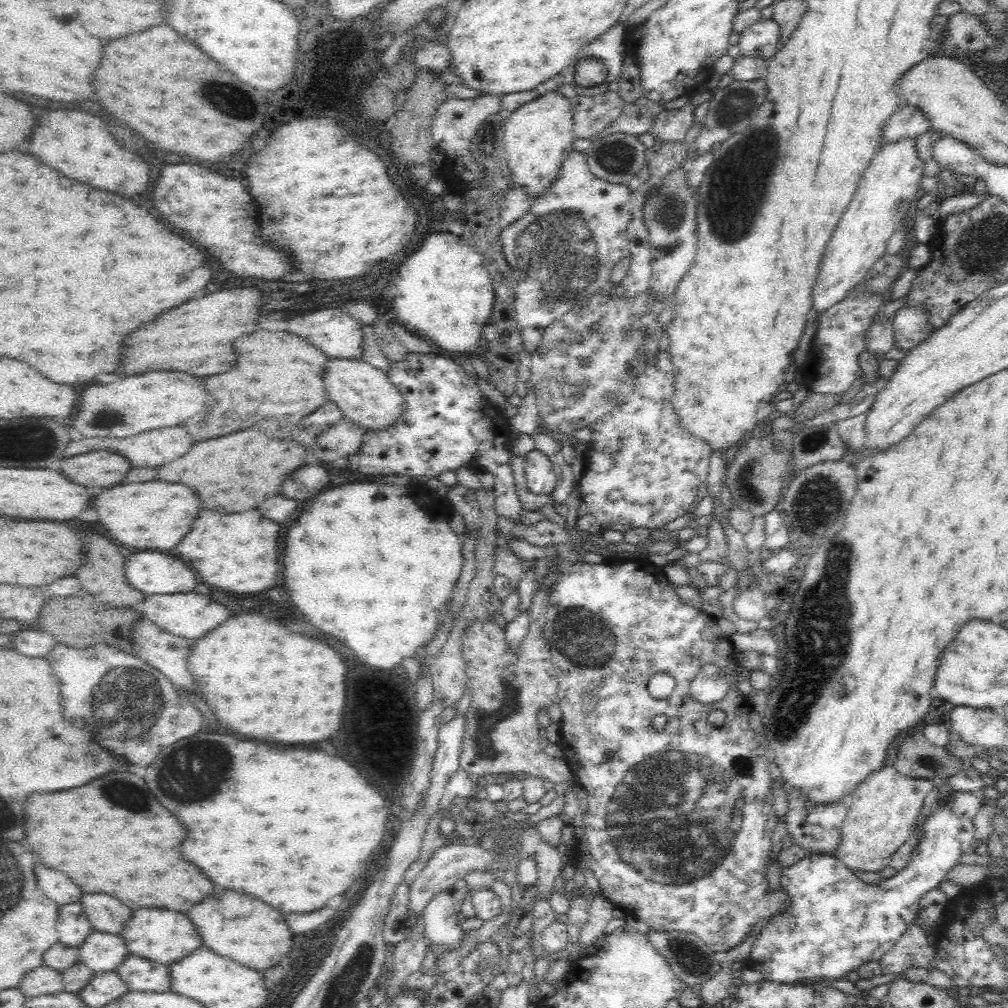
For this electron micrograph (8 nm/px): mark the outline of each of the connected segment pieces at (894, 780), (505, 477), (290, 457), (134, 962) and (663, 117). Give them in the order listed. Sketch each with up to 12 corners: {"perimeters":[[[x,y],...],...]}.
{"perimeters":[[[892,766],[850,793],[832,855],[876,872],[914,834],[933,788]],[[407,352],[385,375],[403,396],[365,429],[362,474],[495,478],[495,512],[520,500],[475,379],[445,353]],[[256,428],[194,444],[156,480],[244,510],[306,462]],[[126,955],[115,968],[130,992],[168,992],[167,965]],[[691,104],[654,117],[648,133],[659,144],[682,143],[692,126]]]}

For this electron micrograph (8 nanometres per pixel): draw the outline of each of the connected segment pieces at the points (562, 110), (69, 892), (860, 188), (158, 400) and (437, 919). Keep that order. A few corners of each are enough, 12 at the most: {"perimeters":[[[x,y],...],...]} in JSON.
{"perimeters":[[[550,88],[504,124],[513,184],[532,198],[573,151],[572,104]],[[38,866],[38,888],[58,906],[78,902],[82,892],[62,872]],[[915,140],[878,148],[822,252],[811,310],[844,300],[920,195]],[[188,374],[86,388],[67,424],[86,438],[176,426],[206,394]],[[452,891],[437,892],[423,910],[428,943],[458,946],[463,930]]]}

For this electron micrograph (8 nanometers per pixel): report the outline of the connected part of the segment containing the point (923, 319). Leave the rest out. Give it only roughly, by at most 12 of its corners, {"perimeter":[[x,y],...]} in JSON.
{"perimeter":[[919,308],[893,320],[896,350],[912,351],[934,330]]}

